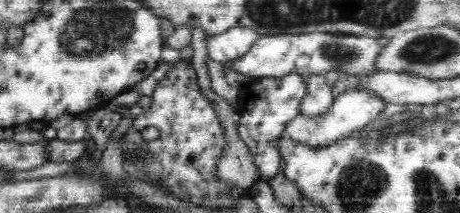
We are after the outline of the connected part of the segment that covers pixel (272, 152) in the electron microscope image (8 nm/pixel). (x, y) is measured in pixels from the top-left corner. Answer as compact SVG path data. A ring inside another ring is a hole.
M288 74L282 78L253 78L240 86L238 112L238 134L251 151L259 175L264 181L274 178L280 170L280 153L277 142L283 136L285 124L299 115L299 108L307 91L305 76L302 74Z

